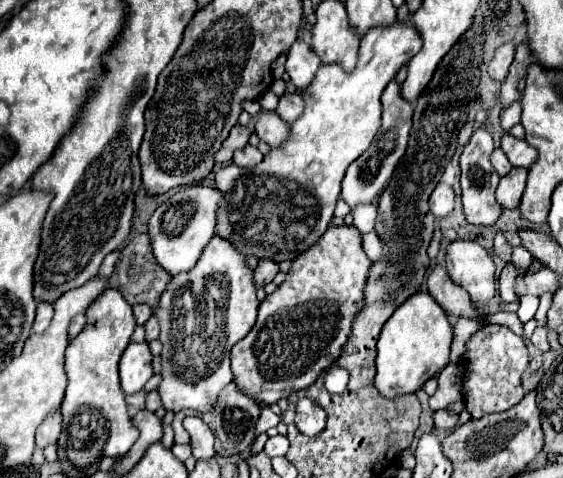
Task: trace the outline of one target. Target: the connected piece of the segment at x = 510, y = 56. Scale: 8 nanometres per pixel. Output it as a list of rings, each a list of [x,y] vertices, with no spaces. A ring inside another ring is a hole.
[[[506,42],[506,44],[502,44],[494,52],[494,56],[492,56],[490,64],[488,64],[488,74],[494,80],[500,80],[502,82],[508,76],[508,68],[510,68],[510,64],[514,60],[514,52],[516,52],[516,44],[514,42]]]

